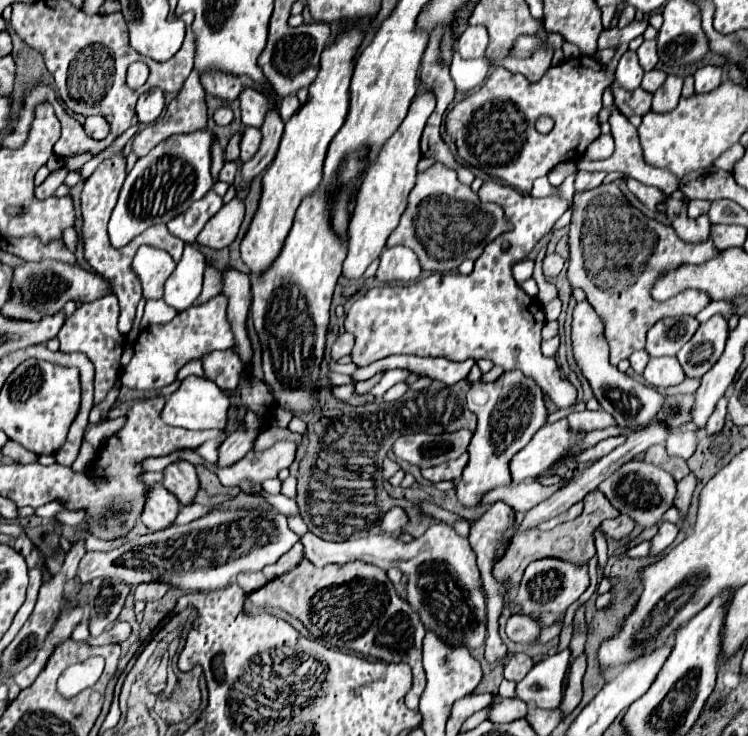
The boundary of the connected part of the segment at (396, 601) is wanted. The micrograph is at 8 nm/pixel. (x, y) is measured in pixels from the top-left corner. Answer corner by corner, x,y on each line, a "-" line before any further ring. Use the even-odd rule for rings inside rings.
302,560
294,570
270,580
266,586
252,592
250,602
256,608
274,606
286,610
290,616
298,618
310,630
310,634
326,640
330,646
348,648
384,662
408,664
412,668
414,680
406,694
406,706
412,710
418,708
420,692
424,690
424,624
410,608
410,604
396,594
384,570
358,560
344,566
330,564
324,568
316,568
314,564
308,564
308,560
-
366,632
368,638
364,638

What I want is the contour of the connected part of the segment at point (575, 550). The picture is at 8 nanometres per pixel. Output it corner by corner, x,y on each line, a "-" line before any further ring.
590,492
584,500
584,512
580,518
572,520
572,522
564,522
560,526
556,526
554,530
548,530
548,532
542,532
538,528
532,528
532,530
522,530
522,532
516,532
516,536
512,538
512,544
508,546
504,558
500,562
494,564
492,568
492,576
498,580
498,582
510,582
510,588
508,592
514,592
522,580
522,574
524,574
524,568
534,562
534,560
540,560
540,558
558,558
558,560
564,560
564,562
570,562
570,564
586,564
590,558
596,555
596,547
594,538
592,538
592,532
606,520
606,518
616,518
620,512
616,512
616,508
612,508
612,504
608,504
606,496
600,494
600,492

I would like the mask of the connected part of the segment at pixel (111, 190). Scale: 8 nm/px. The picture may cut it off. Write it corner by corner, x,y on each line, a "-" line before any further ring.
122,152
112,154
110,158
102,160
98,164
98,168
94,170
94,178
88,178
84,182
82,194
80,194
80,210
82,210
82,244
84,244
84,258
90,264
90,268
104,278
110,284
112,294
118,296
120,300
120,322
118,322
118,330
122,336
128,336
128,332
132,330
134,324
134,316
136,316
136,306
140,302
140,284
136,284
136,276
132,276
132,256
136,254
136,250
142,244
152,244
154,248
166,250
174,262
180,262
182,256
182,248
184,244
180,244
178,238
174,238
168,228
164,224
152,226
146,232
142,232
140,236
135,237
128,246
124,248
112,248
110,240
108,240
108,218
114,210
114,204
118,200
118,192
122,187
122,182
126,178
126,158

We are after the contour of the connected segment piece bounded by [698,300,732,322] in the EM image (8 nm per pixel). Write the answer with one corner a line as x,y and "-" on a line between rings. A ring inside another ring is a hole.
722,300
722,302
710,302
704,310
698,312
698,322
704,322
704,320
708,320
708,318
714,316
714,314
722,314
722,316
730,318
730,314
732,314
732,304
726,302
726,300

